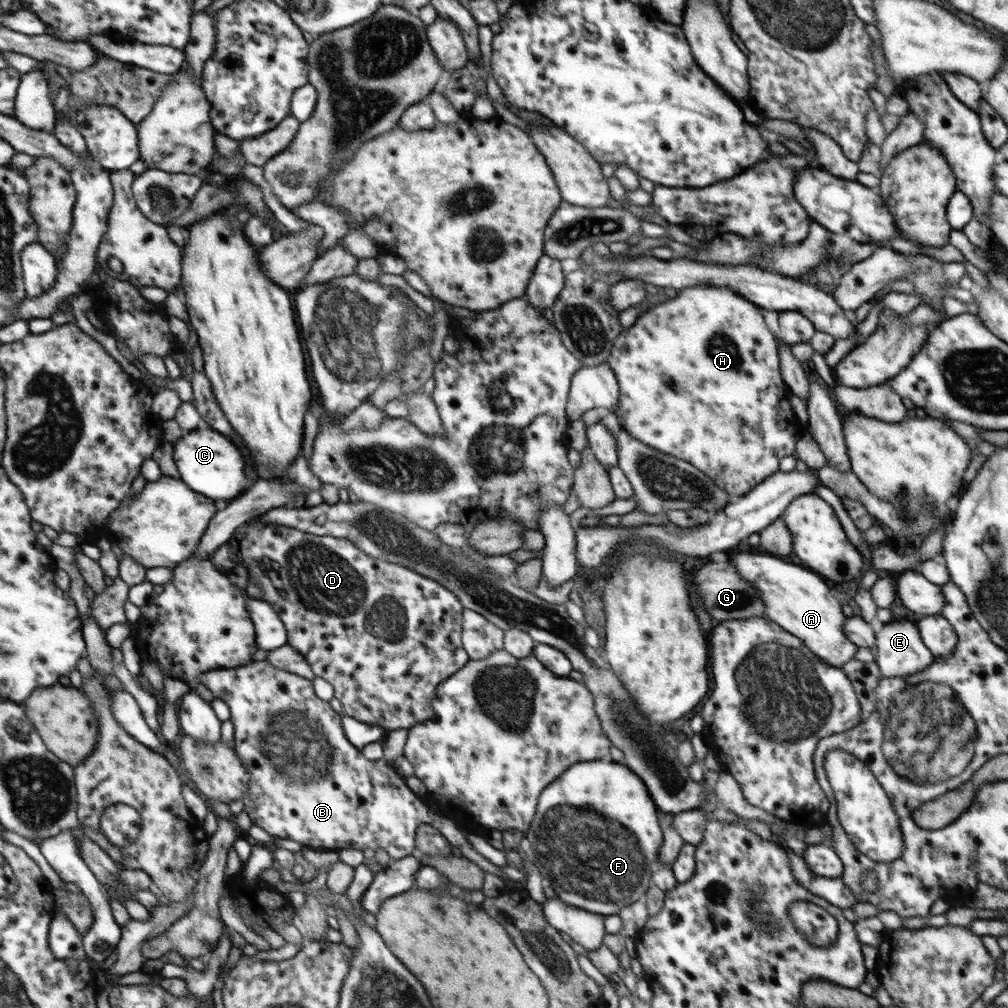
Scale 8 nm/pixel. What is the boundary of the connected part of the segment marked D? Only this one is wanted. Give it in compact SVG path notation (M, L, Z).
M254 517L247 525L238 527L229 538L231 556L237 563L237 570L242 573L245 581L255 582L255 586L261 590L261 598L275 607L276 614L280 615L280 620L287 630L287 644L300 651L300 654L307 658L316 677L323 678L332 684L335 697L344 708L344 714L369 725L381 726L389 731L399 728L409 729L432 717L431 702L435 697L436 687L469 661L468 653L464 650L461 641L462 616L465 609L459 598L431 578L422 576L405 566L368 556L366 552L360 550L359 546L345 538L316 536L281 524L255 523L257 520L259 517Z

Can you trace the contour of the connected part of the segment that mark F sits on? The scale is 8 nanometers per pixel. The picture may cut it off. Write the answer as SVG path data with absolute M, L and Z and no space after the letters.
M578 762L555 778L540 793L536 815L525 832L532 845L533 860L549 879L556 897L567 905L607 917L640 900L652 885L658 852L664 843L661 820L647 786L622 762Z

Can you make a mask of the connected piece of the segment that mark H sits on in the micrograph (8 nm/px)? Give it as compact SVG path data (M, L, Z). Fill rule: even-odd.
M699 284L683 288L679 291L679 295L654 305L642 316L639 316L632 327L622 330L620 336L612 343L610 357L605 361L605 364L610 366L616 374L616 380L620 385L620 401L618 401L618 409L613 413L620 419L624 430L627 430L628 434L634 438L640 439L640 442L646 446L689 462L714 482L720 482L720 486L728 494L745 495L761 481L778 472L780 459L795 454L795 446L803 430L792 410L791 388L781 376L777 339L774 332L765 323L765 318L762 317L760 310L758 305L736 294L727 286Z

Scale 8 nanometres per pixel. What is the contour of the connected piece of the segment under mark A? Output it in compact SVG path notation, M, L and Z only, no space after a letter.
M734 552L728 559L736 567L737 573L755 588L763 600L768 620L803 640L817 657L830 666L841 668L854 659L858 646L850 642L843 631L843 622L847 618L842 611L843 602L837 599L829 581L816 576L808 568L800 568L798 564L794 566L792 562L782 562L774 556Z

